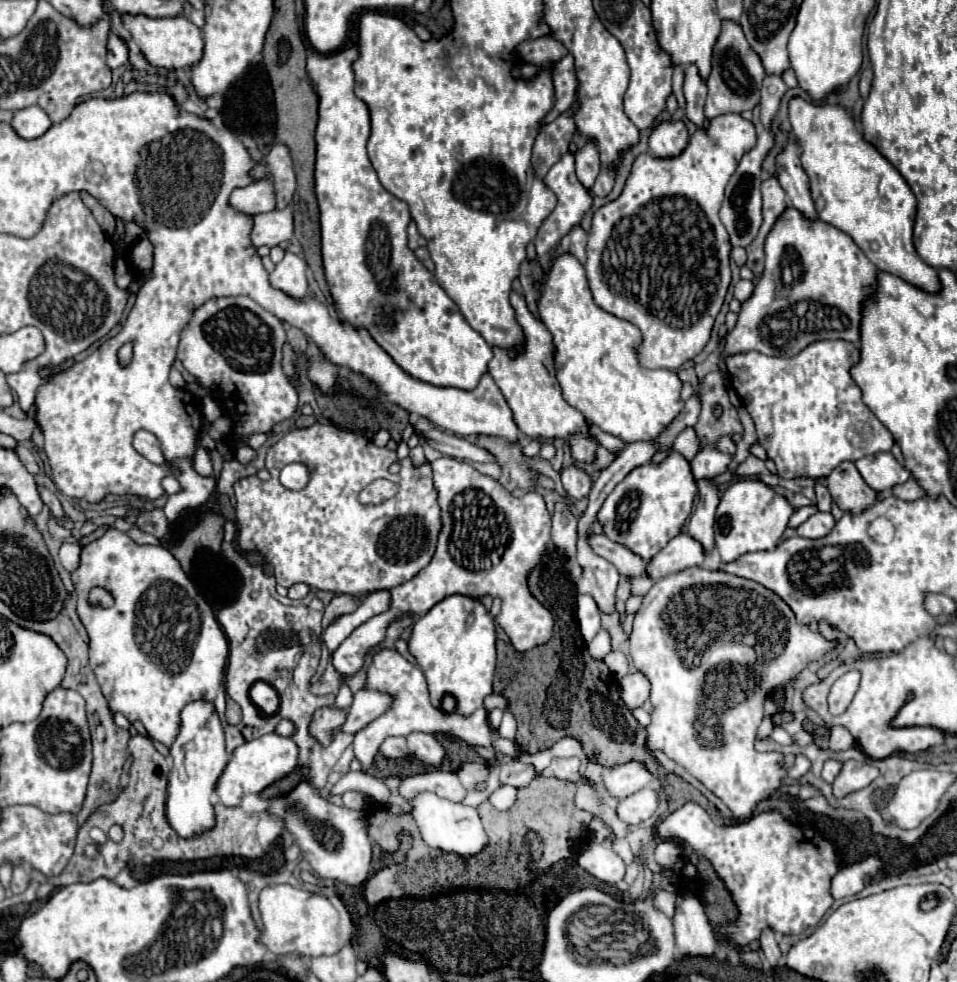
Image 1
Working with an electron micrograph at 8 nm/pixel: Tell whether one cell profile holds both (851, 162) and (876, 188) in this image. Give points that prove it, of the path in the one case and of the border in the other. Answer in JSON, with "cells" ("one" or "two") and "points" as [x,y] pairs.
{"cells":"one","points":[[855,174],[869,181]]}

